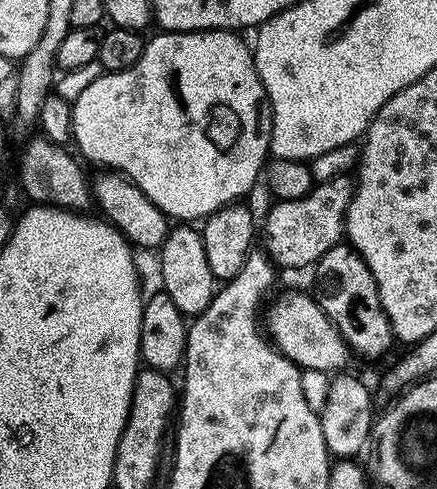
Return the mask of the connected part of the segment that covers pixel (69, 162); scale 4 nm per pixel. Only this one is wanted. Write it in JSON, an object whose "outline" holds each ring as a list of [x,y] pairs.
{"outline":[[[36,137],[23,151],[19,159],[19,181],[23,185],[23,191],[31,198],[32,204],[41,207],[59,207],[62,211],[77,211],[80,213],[90,212],[93,207],[93,183],[83,172],[84,164],[74,154],[67,152],[66,146],[58,143],[50,143],[48,139]]]}

